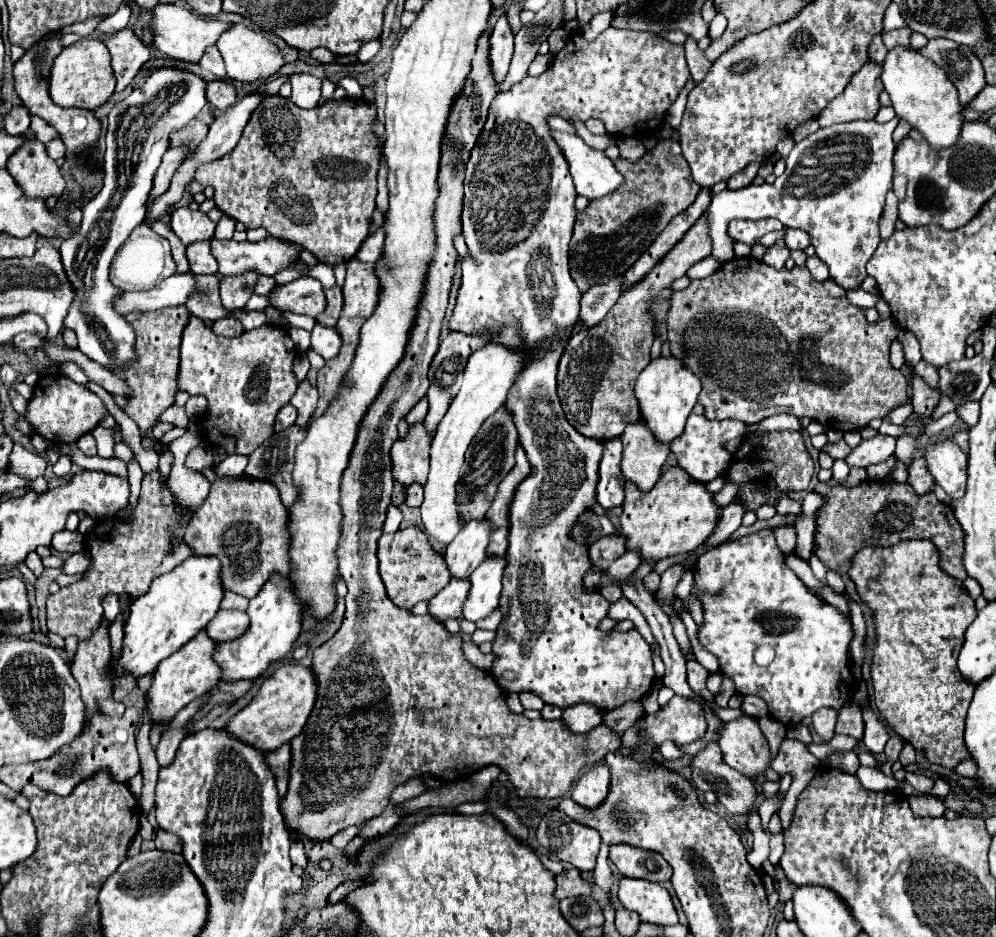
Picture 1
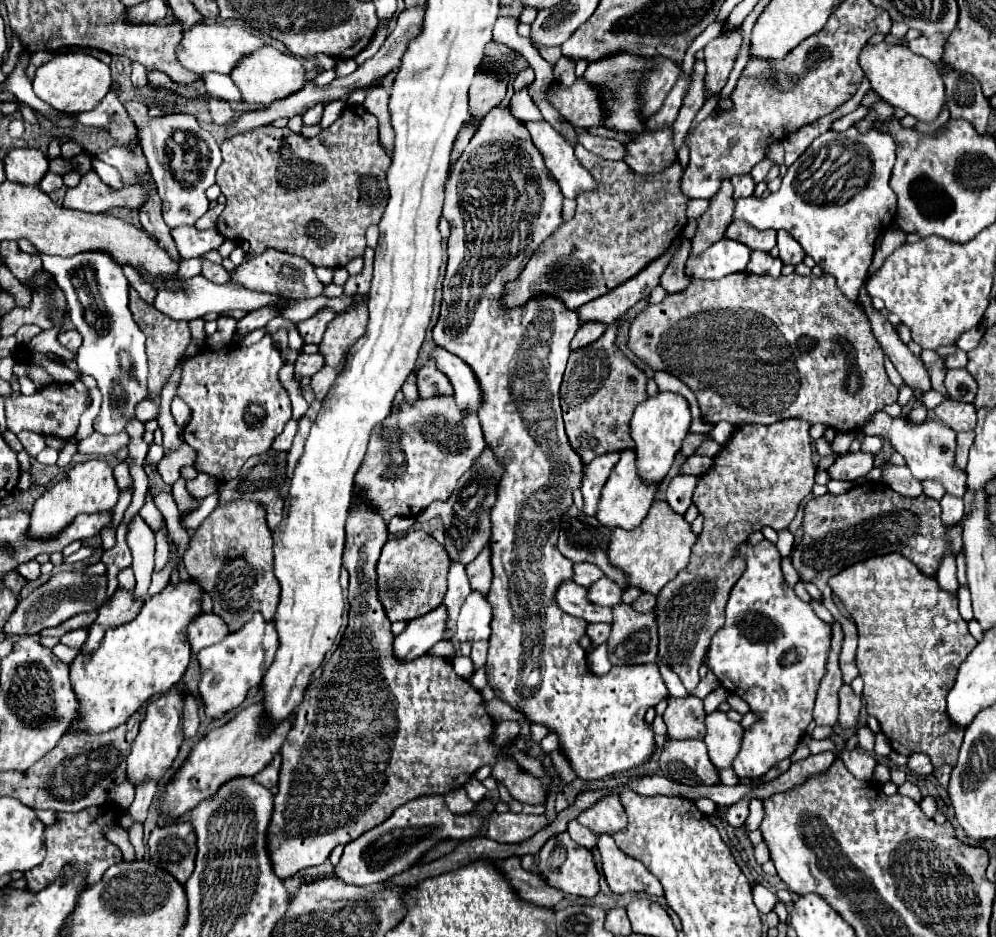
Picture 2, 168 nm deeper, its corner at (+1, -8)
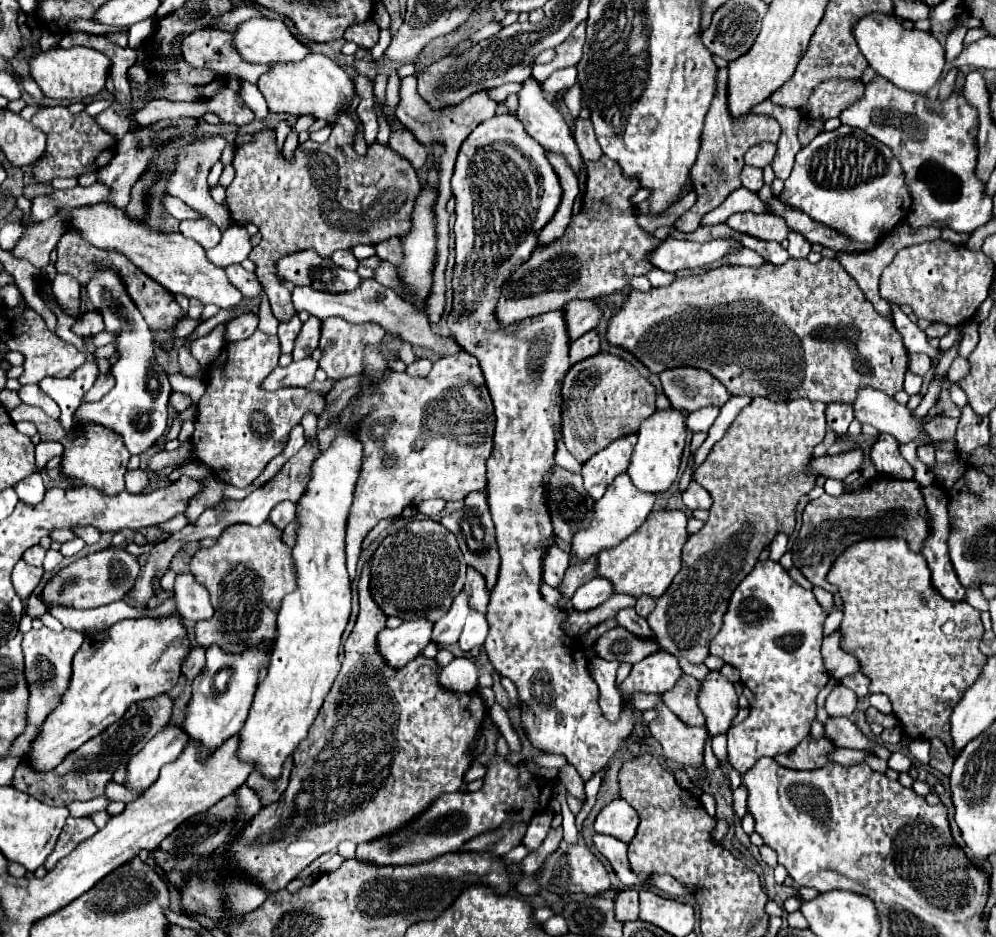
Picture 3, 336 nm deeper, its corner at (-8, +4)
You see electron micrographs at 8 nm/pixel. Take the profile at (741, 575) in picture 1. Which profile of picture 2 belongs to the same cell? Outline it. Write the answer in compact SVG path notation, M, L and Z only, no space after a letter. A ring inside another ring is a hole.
M763 539L757 545L741 543L735 549L735 557L745 561L745 571L735 583L731 597L727 601L727 621L725 625L713 635L709 645L709 667L717 675L719 683L729 689L731 693L739 695L743 701L749 703L751 711L759 715L759 723L751 725L743 735L743 747L735 757L735 773L745 777L761 777L773 765L789 757L799 739L803 737L807 725L813 721L813 703L819 689L819 683L825 675L827 665L827 651L831 641L831 625L821 621L809 603L801 601L795 591L785 583L781 573L781 555L777 547Z

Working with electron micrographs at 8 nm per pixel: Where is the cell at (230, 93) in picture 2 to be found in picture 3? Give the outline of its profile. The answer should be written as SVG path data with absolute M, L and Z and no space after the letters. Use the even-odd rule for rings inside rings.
M242 81L242 99L244 103L254 111L256 119L258 121L264 121L268 117L268 107L266 107L266 101L262 97L262 93L258 91L256 85L248 83L248 81Z

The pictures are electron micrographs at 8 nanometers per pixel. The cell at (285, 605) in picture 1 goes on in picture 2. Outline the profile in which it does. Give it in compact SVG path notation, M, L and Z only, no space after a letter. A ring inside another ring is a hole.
M257 611L249 623L245 623L239 631L227 635L223 643L211 645L197 653L201 665L201 683L199 693L205 703L205 713L211 719L223 717L227 711L239 707L249 691L249 687L261 685L265 671L271 667L275 653L279 649L279 635L273 621L265 621Z

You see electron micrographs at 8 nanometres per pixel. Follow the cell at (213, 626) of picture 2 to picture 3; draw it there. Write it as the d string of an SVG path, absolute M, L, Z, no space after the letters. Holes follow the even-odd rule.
M190 573L176 575L174 597L178 605L178 613L186 619L200 621L212 617L212 605L208 599L208 589L204 589Z

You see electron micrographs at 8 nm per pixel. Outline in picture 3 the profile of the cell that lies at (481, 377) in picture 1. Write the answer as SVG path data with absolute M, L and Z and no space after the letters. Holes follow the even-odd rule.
M364 279L364 283L356 289L350 291L348 295L328 295L324 291L316 291L312 287L296 287L292 293L292 301L294 301L294 309L300 311L308 311L310 315L318 317L318 319L326 319L332 315L344 317L350 323L378 323L386 333L392 335L400 335L404 341L408 341L410 345L420 345L420 347L432 347L436 351L440 351L440 355L450 355L452 351L460 351L460 345L456 341L442 339L436 337L430 329L428 317L424 315L424 311L418 311L414 305L404 303L392 289L380 285L374 279Z

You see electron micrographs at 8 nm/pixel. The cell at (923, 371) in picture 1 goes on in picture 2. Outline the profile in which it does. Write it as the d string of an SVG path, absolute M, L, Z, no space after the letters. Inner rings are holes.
M947 399L941 405L937 405L933 413L941 423L953 427L955 431L973 431L977 425L975 407L971 407L969 403Z

